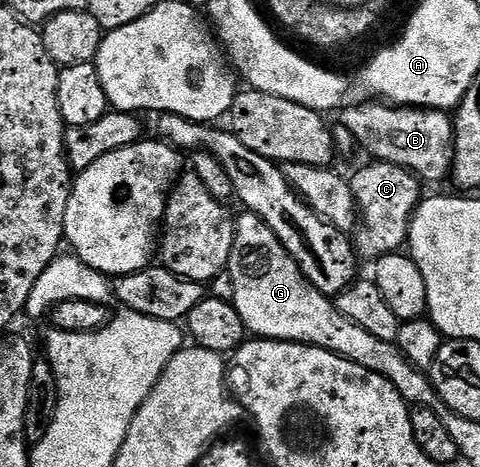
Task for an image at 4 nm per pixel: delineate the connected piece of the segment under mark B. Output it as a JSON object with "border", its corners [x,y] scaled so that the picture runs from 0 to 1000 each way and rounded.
{"border":[[[742,221],[735,233],[725,231],[706,236],[706,266],[729,281],[740,308],[758,317],[769,338],[852,362],[883,392],[940,373],[946,259],[927,236],[819,229],[808,221]]]}

